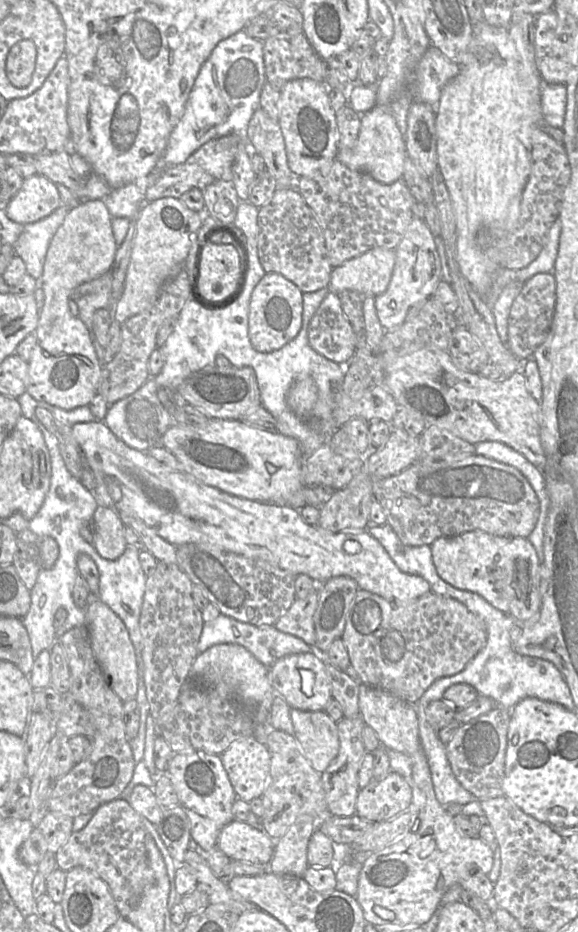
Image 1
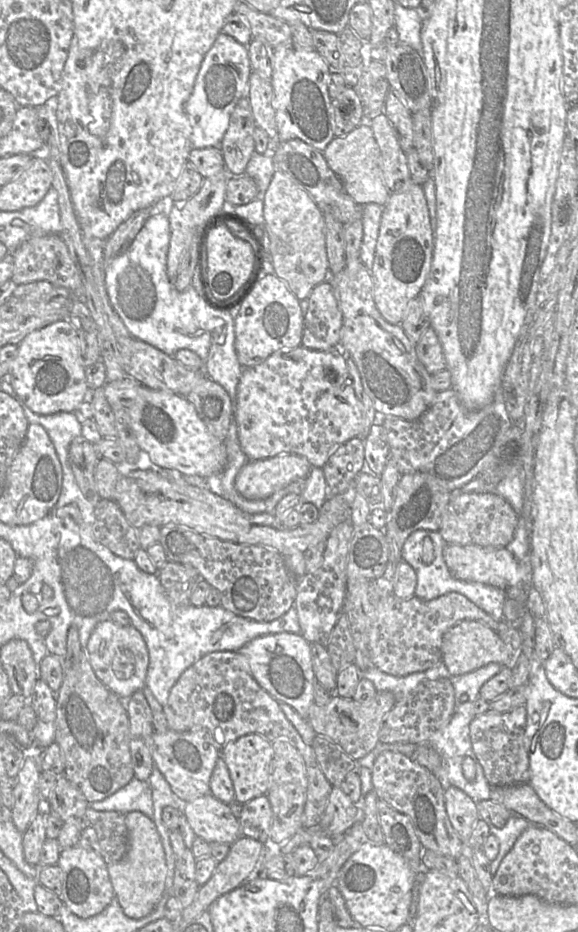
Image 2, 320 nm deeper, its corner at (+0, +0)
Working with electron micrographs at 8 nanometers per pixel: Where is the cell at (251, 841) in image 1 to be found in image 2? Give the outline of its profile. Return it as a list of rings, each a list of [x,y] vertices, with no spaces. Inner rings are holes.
[[[211,793],[184,803],[183,814],[196,836],[208,843],[232,844],[242,836],[239,819],[229,805]]]

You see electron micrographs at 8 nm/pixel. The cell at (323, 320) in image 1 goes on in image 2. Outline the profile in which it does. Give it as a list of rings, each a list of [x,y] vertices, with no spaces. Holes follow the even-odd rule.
[[[330,281],[316,285],[308,296],[301,345],[311,350],[340,348],[342,313]]]

